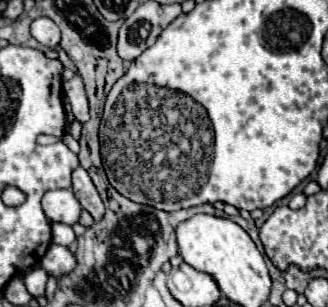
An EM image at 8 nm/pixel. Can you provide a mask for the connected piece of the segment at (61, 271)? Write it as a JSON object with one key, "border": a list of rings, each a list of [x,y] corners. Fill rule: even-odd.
{"border":[[[52,243],[48,249],[43,257],[43,264],[45,264],[45,269],[49,275],[60,277],[60,275],[66,275],[74,269],[76,259],[66,247]]]}

